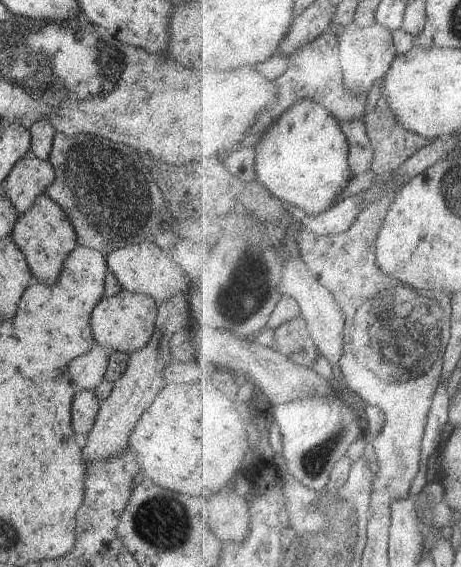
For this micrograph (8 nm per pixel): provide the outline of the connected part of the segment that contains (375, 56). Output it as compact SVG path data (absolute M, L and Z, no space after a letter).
M341 23L334 28L340 39L342 49L342 66L344 67L344 84L348 94L359 101L366 101L377 83L391 71L397 56L397 45L393 39L393 31L383 24L371 27L346 27Z

